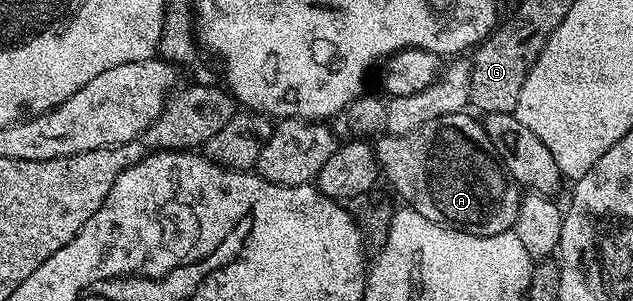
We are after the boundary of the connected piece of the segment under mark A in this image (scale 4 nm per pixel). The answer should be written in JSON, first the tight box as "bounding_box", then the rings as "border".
{"bounding_box":[374,110,522,237],"border":[[[462,110],[426,121],[426,125],[418,125],[414,133],[381,134],[374,143],[376,161],[383,178],[384,175],[388,178],[389,185],[408,202],[405,204],[411,210],[444,227],[453,227],[455,231],[494,237],[515,228],[522,191],[497,157],[481,120],[475,114],[468,114],[467,110]]]}

